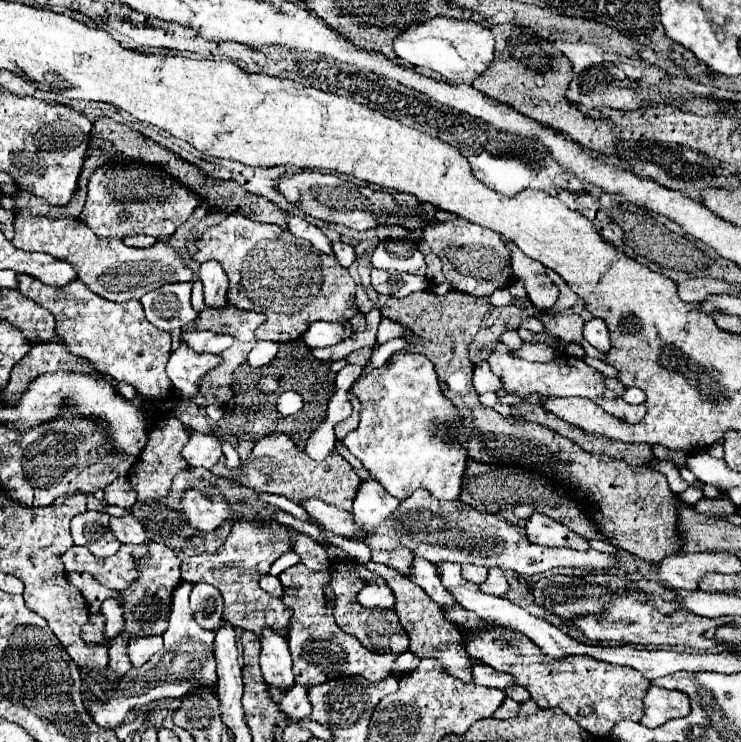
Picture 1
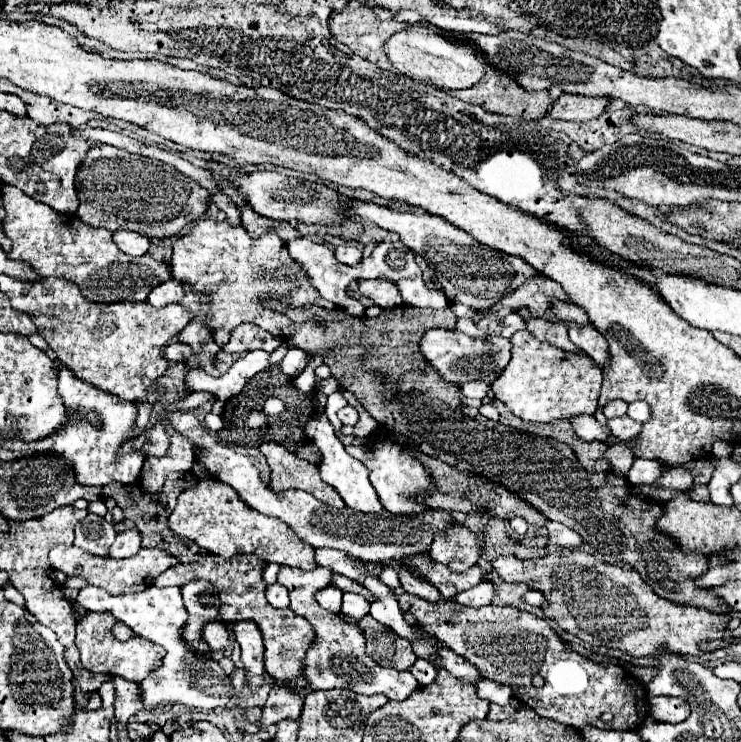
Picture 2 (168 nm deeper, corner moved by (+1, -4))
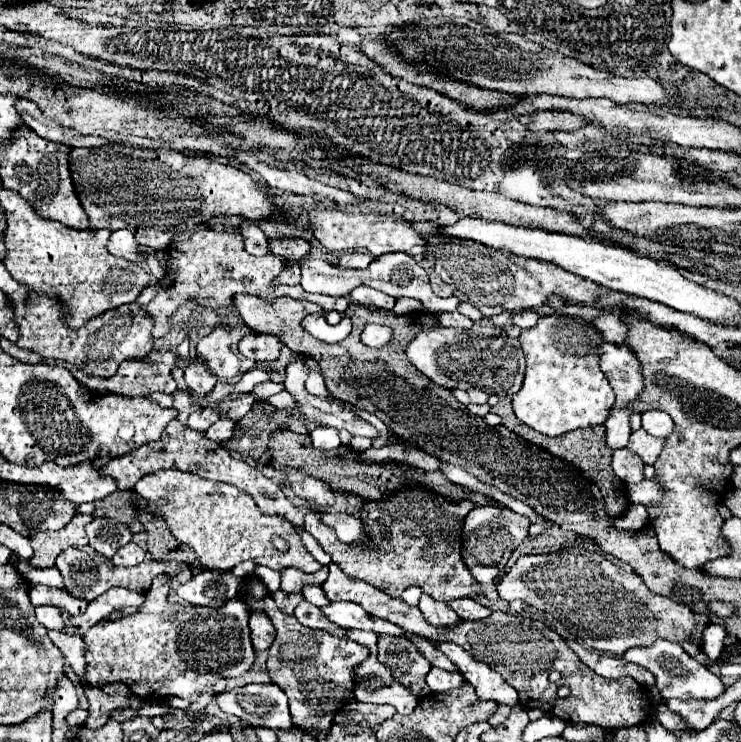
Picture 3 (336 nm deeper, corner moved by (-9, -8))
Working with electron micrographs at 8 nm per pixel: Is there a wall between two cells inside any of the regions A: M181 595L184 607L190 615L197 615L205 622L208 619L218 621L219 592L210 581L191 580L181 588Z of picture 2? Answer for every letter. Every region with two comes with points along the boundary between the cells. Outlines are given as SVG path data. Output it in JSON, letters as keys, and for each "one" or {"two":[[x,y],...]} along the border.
{"A":"one"}

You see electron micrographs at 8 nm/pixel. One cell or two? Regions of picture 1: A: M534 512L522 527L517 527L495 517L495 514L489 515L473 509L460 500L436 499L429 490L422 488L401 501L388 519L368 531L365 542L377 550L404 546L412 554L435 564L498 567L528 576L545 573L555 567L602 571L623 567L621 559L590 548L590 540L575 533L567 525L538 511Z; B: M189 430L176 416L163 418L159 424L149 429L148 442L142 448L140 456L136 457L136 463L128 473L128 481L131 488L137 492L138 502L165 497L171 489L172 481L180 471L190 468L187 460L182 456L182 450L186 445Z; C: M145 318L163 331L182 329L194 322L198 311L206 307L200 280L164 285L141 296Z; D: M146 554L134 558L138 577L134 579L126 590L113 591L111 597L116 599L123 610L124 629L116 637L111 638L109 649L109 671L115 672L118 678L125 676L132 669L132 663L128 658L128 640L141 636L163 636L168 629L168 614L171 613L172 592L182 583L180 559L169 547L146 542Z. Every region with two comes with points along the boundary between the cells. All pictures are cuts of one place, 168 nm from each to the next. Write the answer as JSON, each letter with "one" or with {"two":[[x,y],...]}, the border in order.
{"A":{"two":[[522,527],[522,531],[535,543],[567,546],[577,550],[589,548]]},"B":"one","C":{"two":[[192,282],[189,298],[190,305],[197,312]]},"D":"one"}

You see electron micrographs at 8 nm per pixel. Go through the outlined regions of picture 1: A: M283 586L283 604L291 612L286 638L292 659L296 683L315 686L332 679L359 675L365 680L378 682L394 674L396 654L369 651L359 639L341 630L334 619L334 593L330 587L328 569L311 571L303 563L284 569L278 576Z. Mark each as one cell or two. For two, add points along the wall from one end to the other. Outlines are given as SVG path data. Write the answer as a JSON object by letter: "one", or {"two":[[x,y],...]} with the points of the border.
{"A":"one"}

